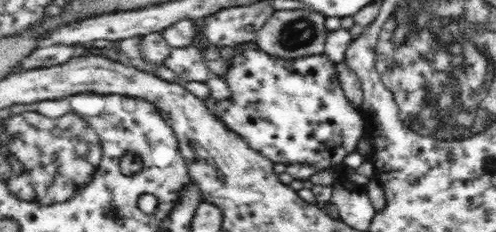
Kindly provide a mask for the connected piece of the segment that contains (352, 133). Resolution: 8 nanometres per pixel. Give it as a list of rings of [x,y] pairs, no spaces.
[[[255,41],[234,47],[234,52],[223,76],[231,94],[227,99],[217,101],[212,111],[228,130],[241,136],[250,148],[274,164],[312,164],[315,172],[326,168],[334,170],[336,166],[340,168],[348,153],[359,150],[358,142],[364,137],[364,119],[359,109],[344,95],[334,61],[324,54],[294,60],[277,59],[260,50]]]

